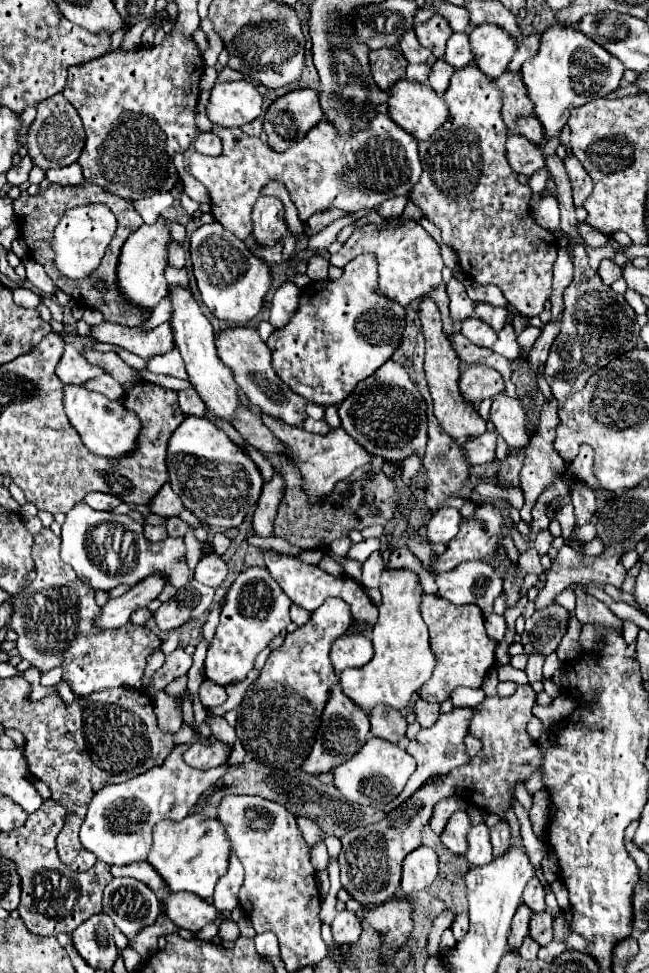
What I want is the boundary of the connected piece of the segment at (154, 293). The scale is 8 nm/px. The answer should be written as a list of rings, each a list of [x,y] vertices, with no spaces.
[[[159,216],[155,224],[143,224],[129,236],[129,240],[123,244],[121,250],[121,260],[117,266],[117,276],[119,282],[117,286],[121,288],[123,296],[141,308],[155,308],[159,300],[167,294],[167,280],[165,280],[165,268],[167,268],[167,252],[169,252],[169,242],[171,242],[171,232],[167,226],[167,218]]]

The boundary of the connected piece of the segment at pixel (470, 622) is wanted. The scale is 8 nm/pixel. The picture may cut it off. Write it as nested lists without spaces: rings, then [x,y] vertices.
[[[423,594],[421,598],[421,616],[429,628],[433,652],[437,656],[437,666],[433,676],[421,686],[419,696],[427,702],[443,702],[449,694],[459,688],[479,688],[487,676],[487,672],[497,664],[495,650],[499,642],[491,640],[483,626],[483,612],[473,604],[455,606],[445,598],[435,594]]]

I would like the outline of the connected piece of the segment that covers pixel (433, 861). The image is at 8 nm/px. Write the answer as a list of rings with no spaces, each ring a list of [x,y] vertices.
[[[419,846],[403,862],[403,894],[411,896],[433,884],[439,874],[439,856],[429,846]]]

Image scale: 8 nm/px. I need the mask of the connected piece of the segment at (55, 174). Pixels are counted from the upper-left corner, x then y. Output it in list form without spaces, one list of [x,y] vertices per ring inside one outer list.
[[[75,162],[75,164],[65,166],[65,168],[47,170],[47,180],[49,182],[57,182],[61,186],[71,186],[71,184],[81,184],[85,178],[81,174],[81,166]]]

